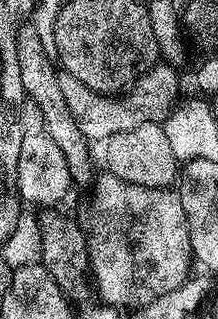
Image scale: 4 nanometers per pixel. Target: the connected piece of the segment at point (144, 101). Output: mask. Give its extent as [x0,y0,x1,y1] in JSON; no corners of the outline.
[60,63,181,143]

